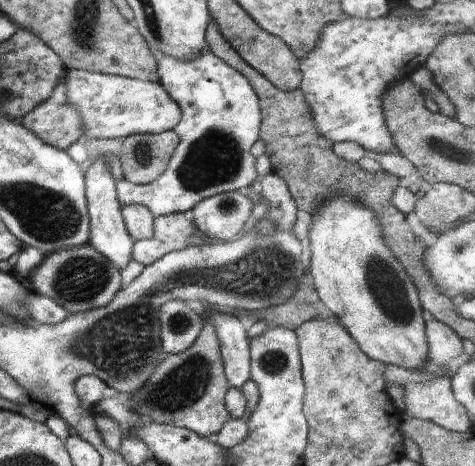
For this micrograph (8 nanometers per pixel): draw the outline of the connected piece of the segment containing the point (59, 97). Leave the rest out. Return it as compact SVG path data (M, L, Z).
M64 76L48 100L19 120L21 126L44 143L62 151L84 135L79 115L67 104L66 89Z

